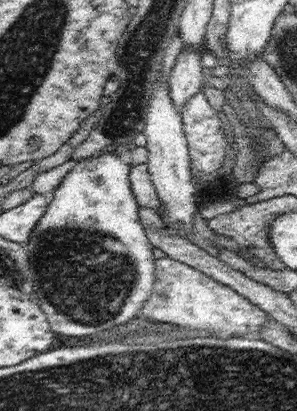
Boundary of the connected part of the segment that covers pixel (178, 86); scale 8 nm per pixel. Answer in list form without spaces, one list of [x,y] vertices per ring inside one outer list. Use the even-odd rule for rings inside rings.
[[[184,45],[168,79],[171,100],[179,112],[194,94],[202,90],[203,68],[201,54],[193,45]]]

